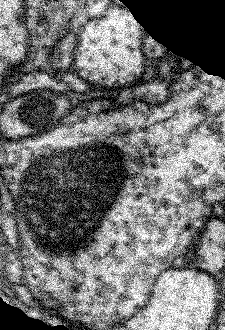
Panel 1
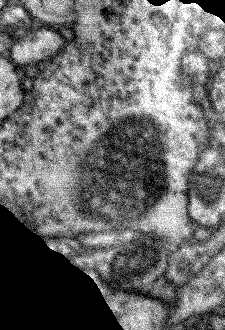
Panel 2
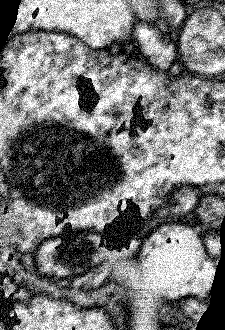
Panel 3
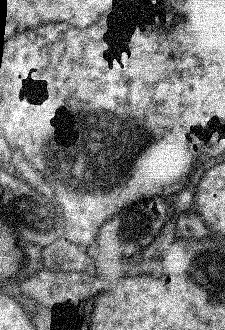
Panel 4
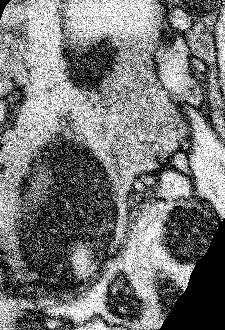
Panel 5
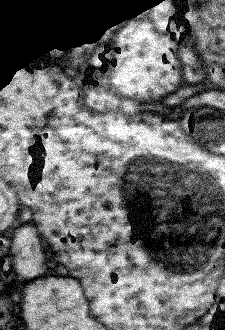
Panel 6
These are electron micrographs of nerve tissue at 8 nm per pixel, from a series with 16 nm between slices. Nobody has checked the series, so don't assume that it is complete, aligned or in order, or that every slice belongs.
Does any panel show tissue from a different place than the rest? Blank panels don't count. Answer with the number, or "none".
5

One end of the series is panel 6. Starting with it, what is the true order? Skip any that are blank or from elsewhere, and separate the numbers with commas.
6, 1, 2, 3, 4

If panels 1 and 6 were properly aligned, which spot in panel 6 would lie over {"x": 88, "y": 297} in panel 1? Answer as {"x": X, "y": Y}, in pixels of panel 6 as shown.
{"x": 149, "y": 311}

